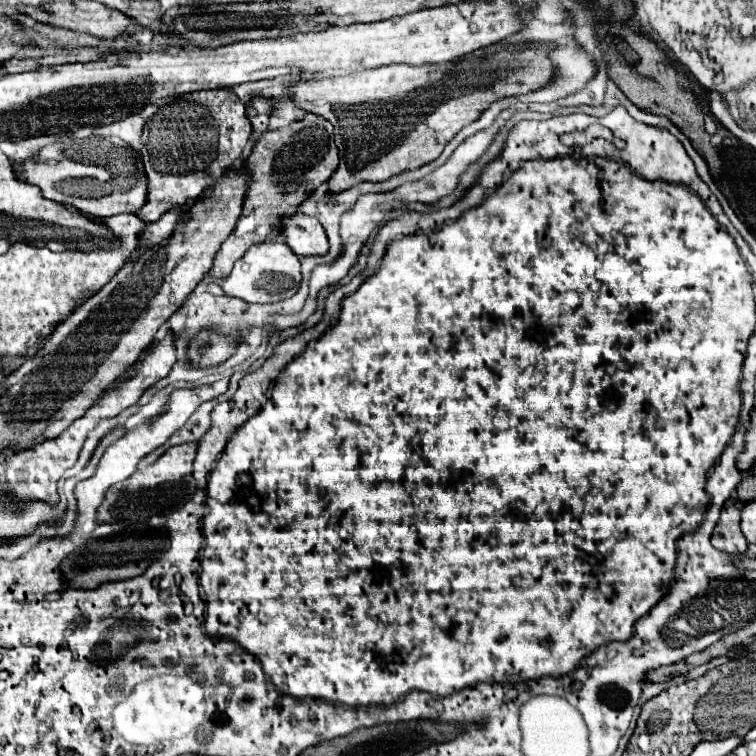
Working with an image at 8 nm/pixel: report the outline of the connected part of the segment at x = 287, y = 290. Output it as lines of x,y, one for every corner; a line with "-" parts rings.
284,243
252,245
242,259
236,261
232,273
220,281
226,295
252,303
274,303
292,297
300,287
300,259

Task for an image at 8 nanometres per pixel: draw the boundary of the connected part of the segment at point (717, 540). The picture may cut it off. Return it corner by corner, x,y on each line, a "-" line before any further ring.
722,513
712,535
712,545
728,555
744,555
748,541
740,531
740,513

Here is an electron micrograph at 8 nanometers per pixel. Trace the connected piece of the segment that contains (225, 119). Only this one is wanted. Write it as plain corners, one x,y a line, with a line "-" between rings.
212,89
212,91
194,91
186,93
174,101
160,103
160,107
146,119
144,133
142,133
142,161
144,169
148,173
148,205
136,213
142,221
158,221
166,211
170,209
184,209
190,205
196,197
200,197
202,187
206,187
212,179
220,177
228,167
234,167
238,159
242,157
242,151
246,147
246,141
252,133
250,119
246,117
244,103
230,91
224,89

